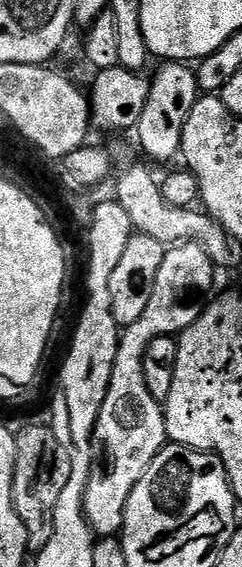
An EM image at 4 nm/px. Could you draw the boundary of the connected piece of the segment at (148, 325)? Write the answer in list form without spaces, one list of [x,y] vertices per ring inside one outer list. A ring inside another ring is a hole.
[[[181,242],[165,249],[162,268],[158,268],[158,280],[154,280],[154,296],[150,296],[150,304],[146,312],[142,312],[140,319],[127,327],[126,337],[116,350],[114,368],[110,376],[110,388],[102,404],[100,418],[96,421],[94,438],[98,443],[98,469],[89,478],[88,493],[84,496],[84,505],[88,520],[92,523],[93,535],[116,536],[123,531],[126,500],[130,500],[130,492],[134,492],[134,484],[142,480],[146,468],[150,468],[158,452],[163,450],[169,441],[161,403],[156,402],[154,396],[150,396],[150,388],[146,388],[146,376],[142,372],[144,348],[152,339],[161,337],[165,332],[179,331],[185,324],[191,324],[200,319],[200,311],[204,309],[205,299],[209,297],[207,294],[212,290],[212,273],[214,273],[214,267],[210,256],[197,242]]]

